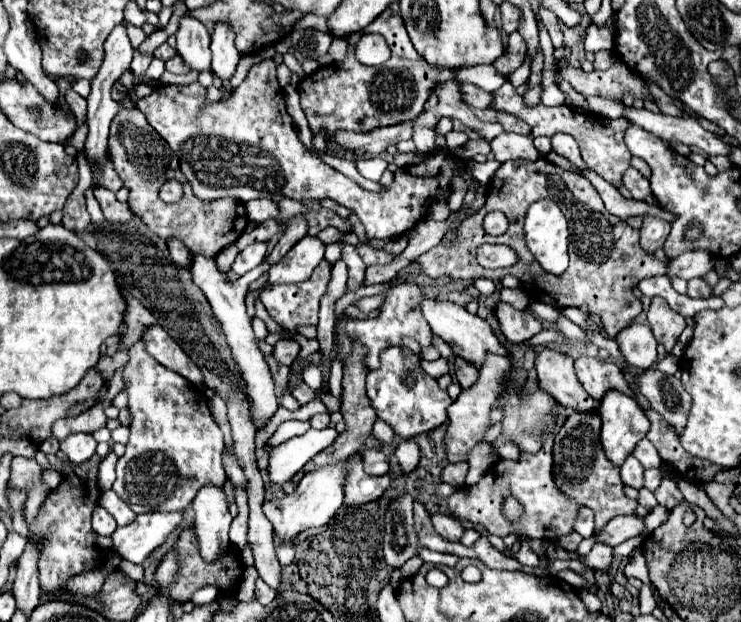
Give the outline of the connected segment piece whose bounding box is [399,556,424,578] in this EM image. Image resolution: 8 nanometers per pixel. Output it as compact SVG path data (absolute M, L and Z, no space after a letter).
M413 556L405 564L403 564L399 570L404 578L409 578L418 572L423 563L423 560L419 558L419 556Z

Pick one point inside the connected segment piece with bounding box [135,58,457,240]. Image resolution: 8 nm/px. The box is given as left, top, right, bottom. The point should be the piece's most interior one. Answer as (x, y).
(245, 148)

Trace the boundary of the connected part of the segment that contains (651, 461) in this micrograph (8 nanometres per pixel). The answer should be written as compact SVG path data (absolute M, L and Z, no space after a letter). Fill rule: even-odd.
M643 438L643 440L635 446L633 456L643 464L643 468L659 468L661 462L663 462L661 456L657 454L657 448L655 448L647 438Z

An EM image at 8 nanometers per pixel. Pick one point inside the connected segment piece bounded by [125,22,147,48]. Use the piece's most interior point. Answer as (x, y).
(136, 35)

